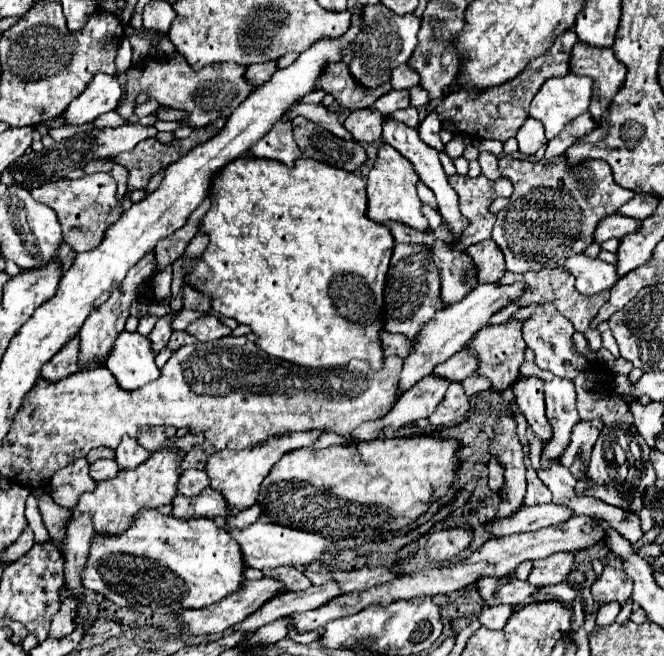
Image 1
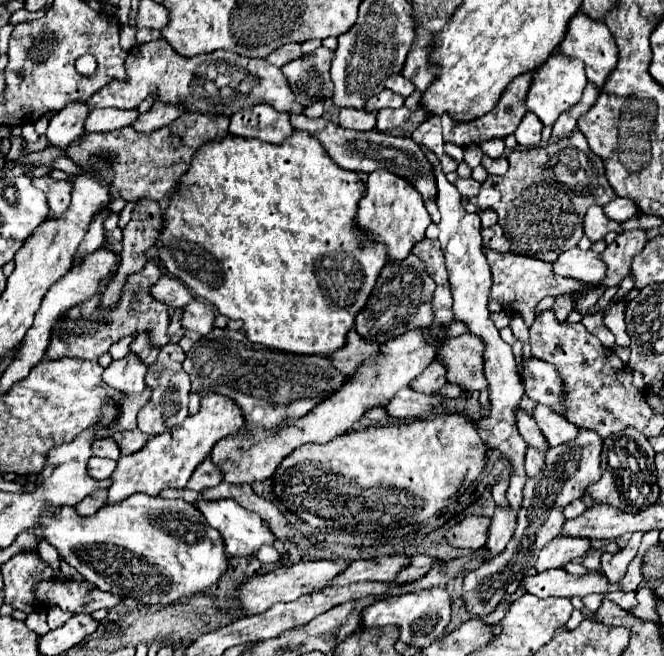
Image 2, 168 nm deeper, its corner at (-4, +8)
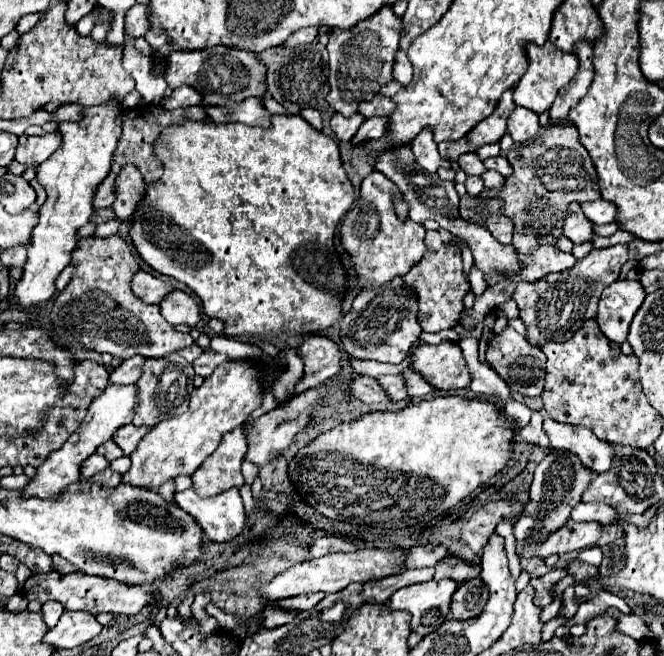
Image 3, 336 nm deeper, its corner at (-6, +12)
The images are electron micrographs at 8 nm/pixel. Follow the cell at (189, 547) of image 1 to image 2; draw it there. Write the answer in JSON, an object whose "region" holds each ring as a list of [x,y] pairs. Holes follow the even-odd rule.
{"region":[[[132,494],[130,498],[118,502],[118,504],[106,504],[104,508],[100,508],[94,516],[80,516],[72,506],[50,506],[46,504],[40,512],[40,518],[38,518],[38,524],[32,528],[38,544],[40,542],[48,542],[52,544],[58,554],[64,558],[66,564],[70,564],[72,568],[76,568],[84,580],[92,582],[94,586],[102,588],[104,592],[112,592],[112,594],[120,594],[124,598],[136,598],[140,604],[148,604],[148,606],[154,606],[154,604],[170,604],[174,600],[180,600],[184,596],[194,596],[202,590],[206,590],[208,586],[212,586],[214,582],[218,582],[218,578],[226,572],[226,564],[228,564],[228,556],[224,552],[224,544],[222,544],[222,538],[218,534],[218,530],[210,528],[210,524],[206,524],[206,518],[198,512],[198,508],[190,502],[184,502],[184,500],[166,500],[166,498],[160,498],[160,496],[148,496],[148,494]]]}

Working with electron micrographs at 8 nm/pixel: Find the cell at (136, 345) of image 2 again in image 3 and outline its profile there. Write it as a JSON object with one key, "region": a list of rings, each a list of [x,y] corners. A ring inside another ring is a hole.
{"region":[[[132,356],[132,358],[124,360],[118,368],[112,370],[110,380],[114,384],[134,384],[134,382],[138,382],[138,378],[142,376],[144,362],[146,362],[144,356]]]}

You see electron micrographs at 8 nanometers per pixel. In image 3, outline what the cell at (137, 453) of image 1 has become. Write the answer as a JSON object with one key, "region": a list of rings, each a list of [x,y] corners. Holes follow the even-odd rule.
{"region":[[[126,424],[126,426],[122,426],[116,434],[114,434],[114,442],[122,448],[122,452],[126,454],[126,456],[130,456],[136,448],[138,448],[138,444],[140,444],[140,440],[144,438],[144,434],[146,434],[148,430],[144,428],[144,426],[134,426],[134,424]]]}

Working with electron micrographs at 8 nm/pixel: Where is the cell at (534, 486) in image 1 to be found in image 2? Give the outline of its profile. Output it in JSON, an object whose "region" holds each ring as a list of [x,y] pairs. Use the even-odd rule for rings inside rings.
{"region":[[[528,446],[524,462],[526,462],[526,474],[532,478],[532,476],[536,476],[536,474],[540,472],[540,468],[542,468],[542,464],[544,464],[544,456],[542,456],[542,452],[538,452],[536,448],[530,448],[530,446]]]}

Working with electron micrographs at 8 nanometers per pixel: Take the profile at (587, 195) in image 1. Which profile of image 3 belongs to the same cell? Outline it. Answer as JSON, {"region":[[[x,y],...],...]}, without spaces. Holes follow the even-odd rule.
{"region":[[[570,122],[544,128],[536,138],[516,144],[508,152],[514,174],[506,178],[500,190],[484,188],[478,198],[500,198],[500,212],[514,222],[514,246],[520,252],[532,252],[536,246],[554,242],[548,238],[564,236],[564,216],[568,204],[600,200],[598,174],[586,148],[578,140],[578,128]]]}

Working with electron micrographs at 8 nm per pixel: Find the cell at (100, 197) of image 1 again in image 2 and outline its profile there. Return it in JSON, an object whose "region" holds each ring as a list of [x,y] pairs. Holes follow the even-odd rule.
{"region":[[[50,176],[34,178],[32,184],[46,194],[48,208],[54,212],[54,216],[62,216],[66,208],[70,206],[70,182],[68,180],[52,180]]]}

